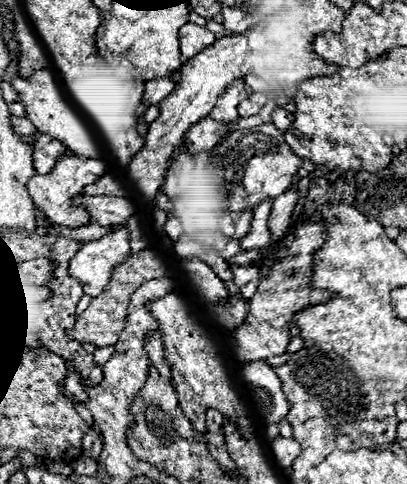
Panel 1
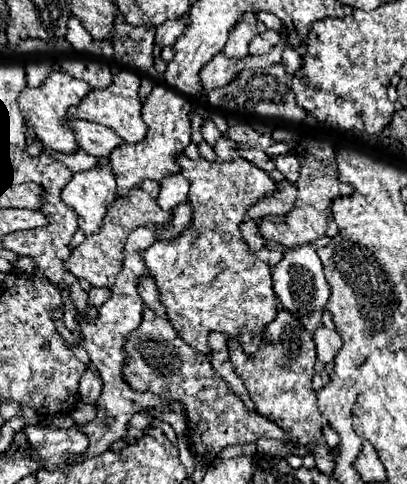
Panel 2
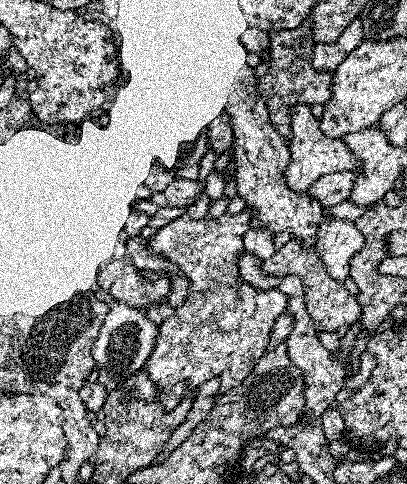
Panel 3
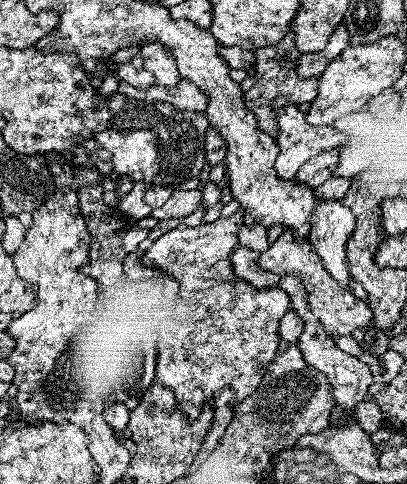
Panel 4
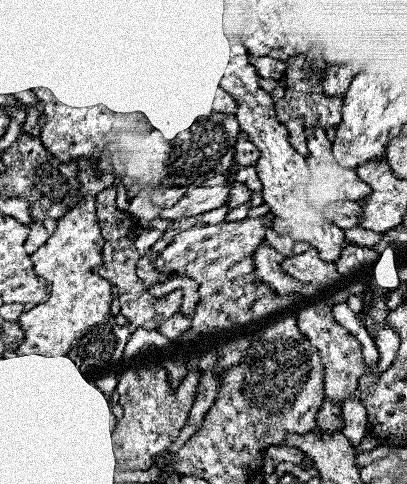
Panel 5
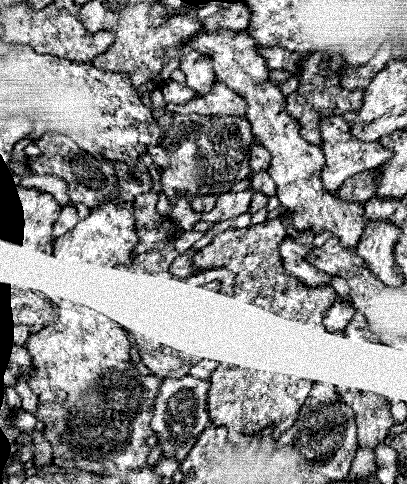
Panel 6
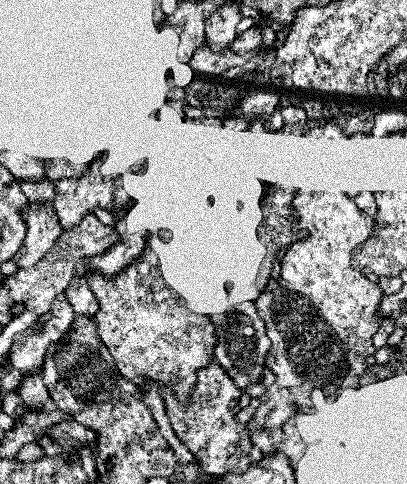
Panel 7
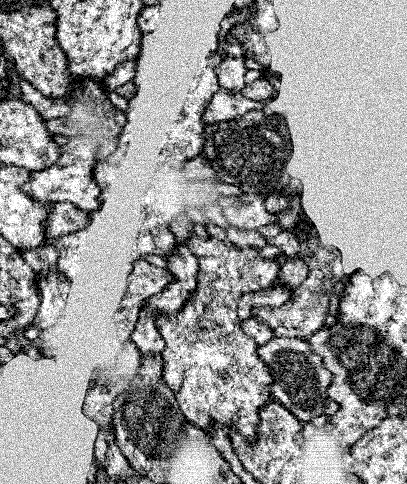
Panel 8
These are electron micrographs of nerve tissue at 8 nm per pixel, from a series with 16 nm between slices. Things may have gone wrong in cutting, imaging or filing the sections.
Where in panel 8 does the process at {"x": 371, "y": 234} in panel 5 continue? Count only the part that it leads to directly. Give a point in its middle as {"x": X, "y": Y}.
{"x": 46, "y": 257}

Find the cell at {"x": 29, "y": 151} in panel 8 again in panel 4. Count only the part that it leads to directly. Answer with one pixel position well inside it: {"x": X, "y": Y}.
{"x": 363, "y": 72}

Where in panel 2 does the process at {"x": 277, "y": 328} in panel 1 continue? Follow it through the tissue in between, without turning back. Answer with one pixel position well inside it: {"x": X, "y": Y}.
{"x": 306, "y": 222}

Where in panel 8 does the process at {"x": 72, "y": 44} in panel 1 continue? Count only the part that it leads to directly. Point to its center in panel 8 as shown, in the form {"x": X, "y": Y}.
{"x": 27, "y": 35}

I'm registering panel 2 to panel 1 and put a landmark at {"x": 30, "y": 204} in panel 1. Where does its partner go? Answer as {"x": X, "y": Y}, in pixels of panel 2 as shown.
{"x": 19, "y": 120}

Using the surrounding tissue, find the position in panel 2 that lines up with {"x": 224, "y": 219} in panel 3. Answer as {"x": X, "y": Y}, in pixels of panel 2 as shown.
{"x": 205, "y": 165}

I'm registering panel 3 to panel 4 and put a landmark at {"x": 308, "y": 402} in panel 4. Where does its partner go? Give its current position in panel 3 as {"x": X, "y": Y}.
{"x": 284, "y": 398}

